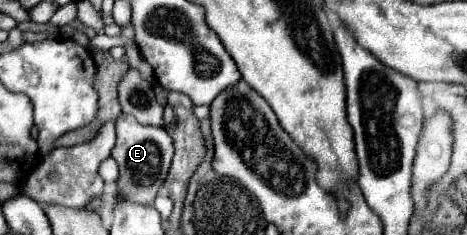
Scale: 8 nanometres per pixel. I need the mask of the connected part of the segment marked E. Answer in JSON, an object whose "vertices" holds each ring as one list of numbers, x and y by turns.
{"vertices":[[121,114,117,118,117,142,111,156,121,170,121,178,117,182,119,194,139,204,151,204,169,172,173,158,173,142,165,128,143,126,133,116]]}

